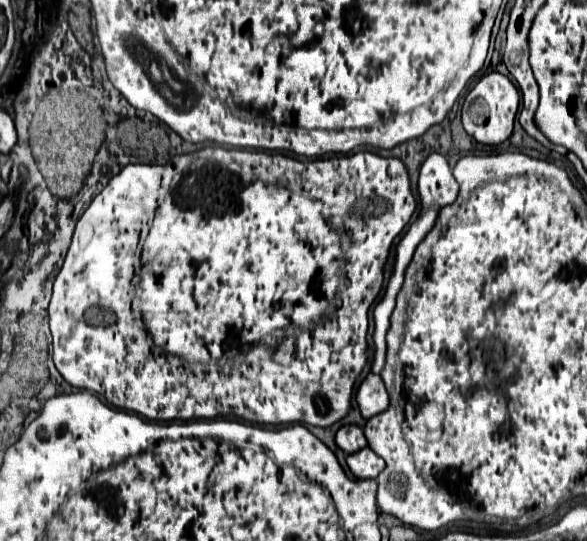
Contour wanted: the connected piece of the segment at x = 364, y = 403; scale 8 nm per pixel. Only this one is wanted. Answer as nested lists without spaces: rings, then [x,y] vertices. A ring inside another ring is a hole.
[[[368,373],[364,377],[364,381],[360,383],[360,387],[356,391],[356,403],[358,403],[358,409],[364,419],[374,417],[376,413],[382,413],[388,407],[390,399],[388,399],[388,393],[386,393],[386,387],[384,387],[380,375]]]

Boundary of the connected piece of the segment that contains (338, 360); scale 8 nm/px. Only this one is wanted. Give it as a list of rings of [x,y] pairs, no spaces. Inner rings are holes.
[[[206,147],[206,149],[190,153],[190,155],[178,155],[165,165],[126,165],[92,199],[90,207],[78,219],[76,231],[72,237],[72,245],[68,249],[68,255],[64,259],[60,273],[56,275],[54,295],[52,295],[50,309],[48,309],[50,311],[50,331],[54,337],[54,341],[52,341],[54,365],[72,387],[80,387],[80,389],[98,393],[114,407],[134,411],[150,421],[174,421],[174,419],[188,421],[188,419],[214,419],[220,415],[236,415],[240,419],[254,421],[254,423],[274,423],[274,425],[276,423],[308,423],[308,425],[316,425],[316,427],[330,427],[332,423],[346,417],[346,413],[350,409],[350,395],[352,395],[354,381],[366,363],[368,309],[382,289],[382,279],[384,279],[382,269],[388,259],[390,245],[400,235],[404,225],[410,221],[414,209],[416,209],[416,201],[410,191],[410,179],[408,179],[408,171],[406,171],[404,163],[400,159],[384,159],[384,157],[378,157],[368,151],[358,151],[358,153],[350,153],[350,155],[332,155],[326,159],[315,158],[300,161],[292,156],[273,155],[265,151]],[[165,194],[164,201],[159,205],[160,195]],[[338,223],[344,223],[344,229],[354,239],[352,251],[342,253],[340,233],[336,229]],[[138,253],[140,253],[140,261],[142,261],[140,273],[136,273]],[[140,313],[142,313],[146,331],[154,339],[154,345],[158,349],[162,349],[164,355],[174,357],[178,361],[138,361],[138,333],[144,333],[144,325],[140,325]],[[288,325],[304,327],[310,333],[314,333],[312,347],[306,349],[304,355],[296,359],[294,367],[291,365],[290,367],[280,367],[272,361],[256,361],[256,357],[248,357],[248,365],[244,365],[244,361],[240,361],[240,357],[236,357],[238,353],[246,355],[252,349],[252,345],[260,345],[260,349],[256,353],[264,353],[264,357],[268,357],[270,343],[276,343],[278,341],[276,333],[282,333],[278,329],[284,329]],[[226,359],[232,359],[232,369],[212,369],[212,365],[204,365],[204,369],[200,369],[196,373],[190,371],[192,363],[210,363],[210,361],[226,361]]]

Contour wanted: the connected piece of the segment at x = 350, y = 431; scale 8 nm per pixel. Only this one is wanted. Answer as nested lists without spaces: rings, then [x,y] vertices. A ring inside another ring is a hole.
[[[342,425],[336,435],[334,435],[336,445],[344,451],[344,453],[356,453],[358,449],[366,447],[366,437],[362,433],[362,427],[358,425]]]

